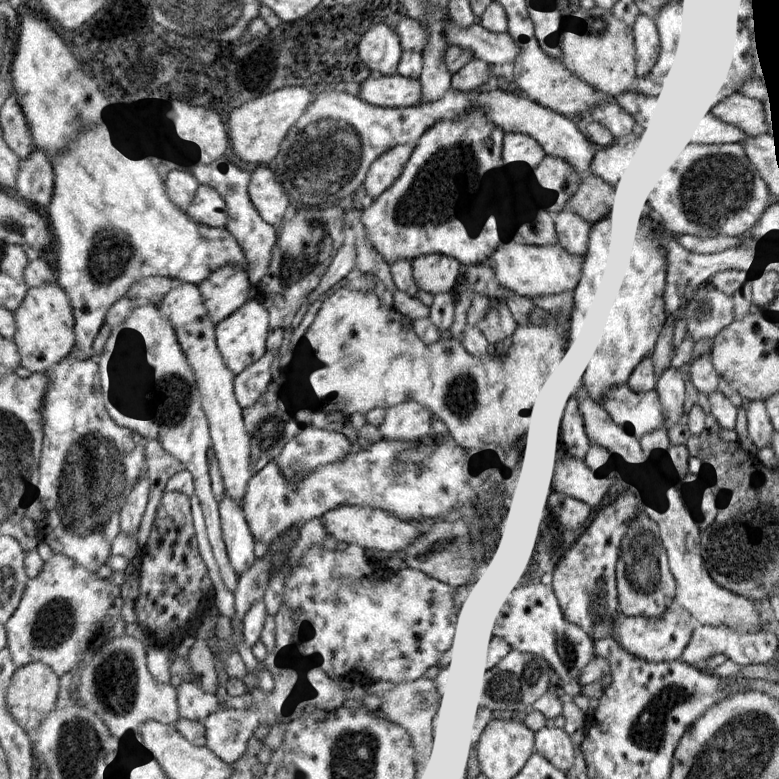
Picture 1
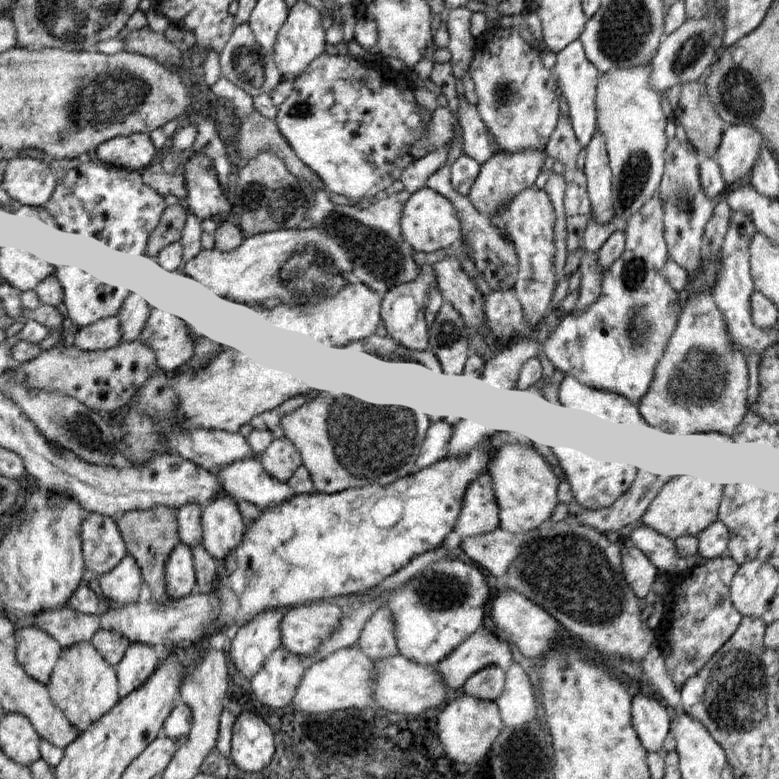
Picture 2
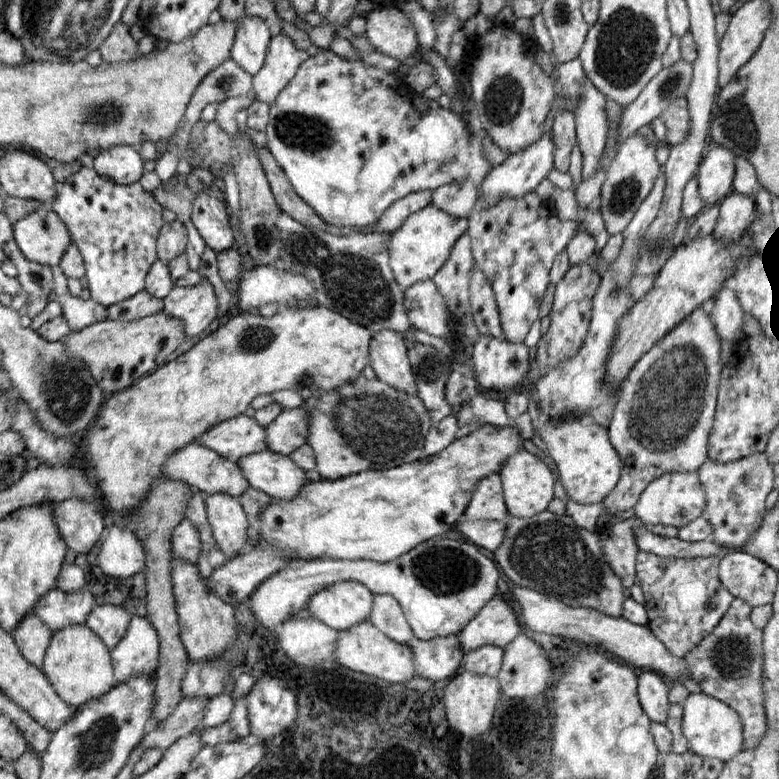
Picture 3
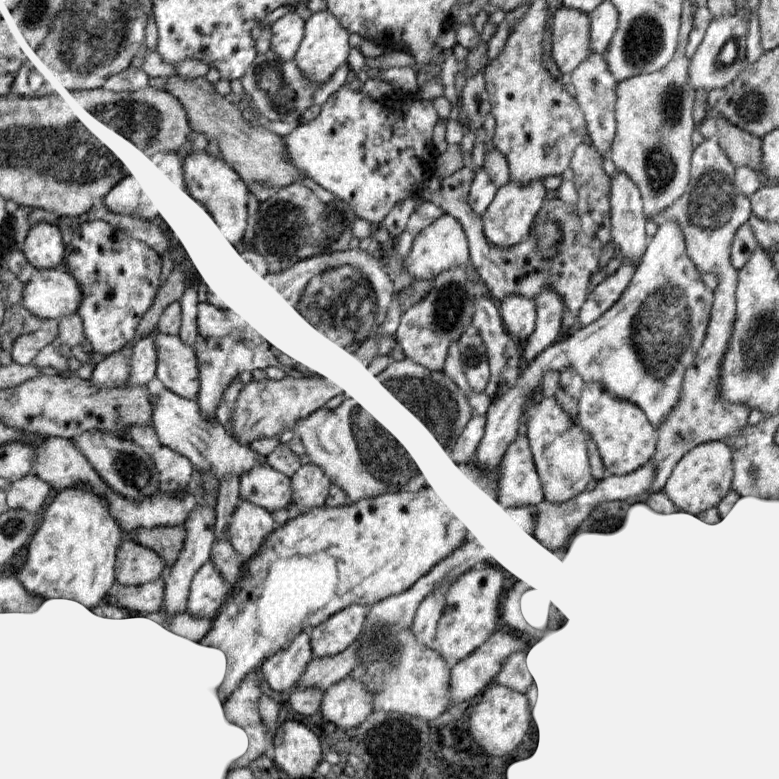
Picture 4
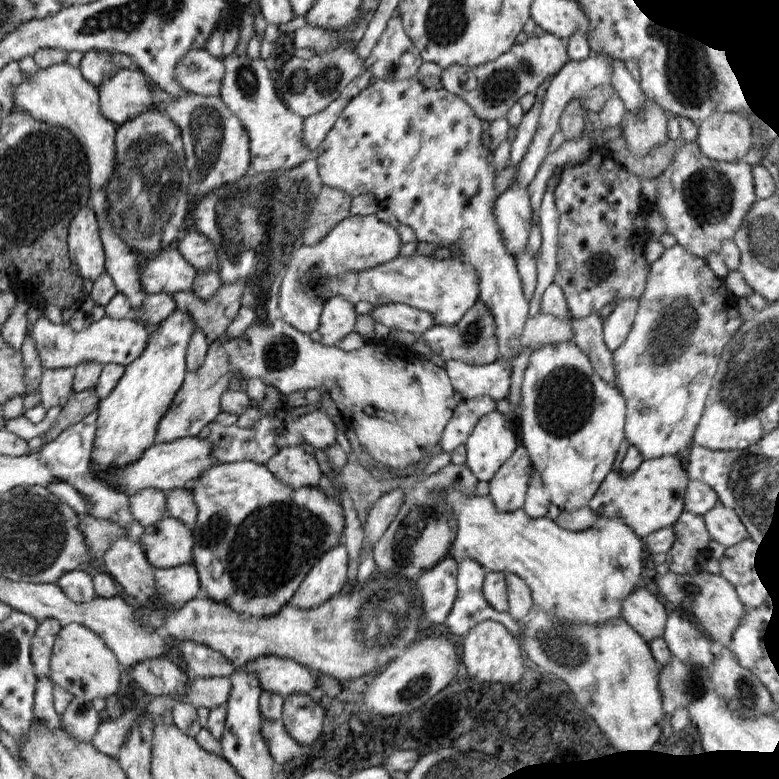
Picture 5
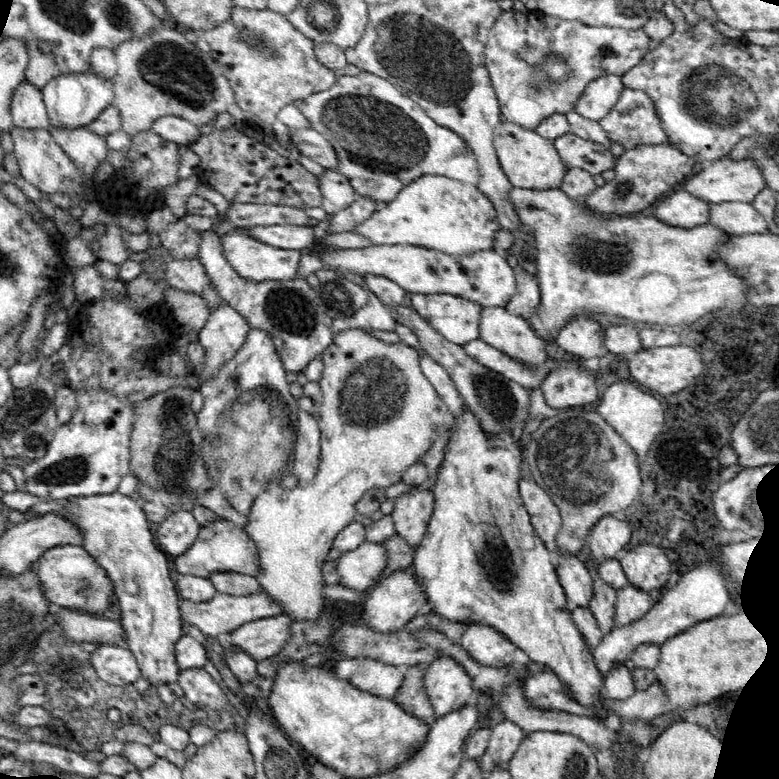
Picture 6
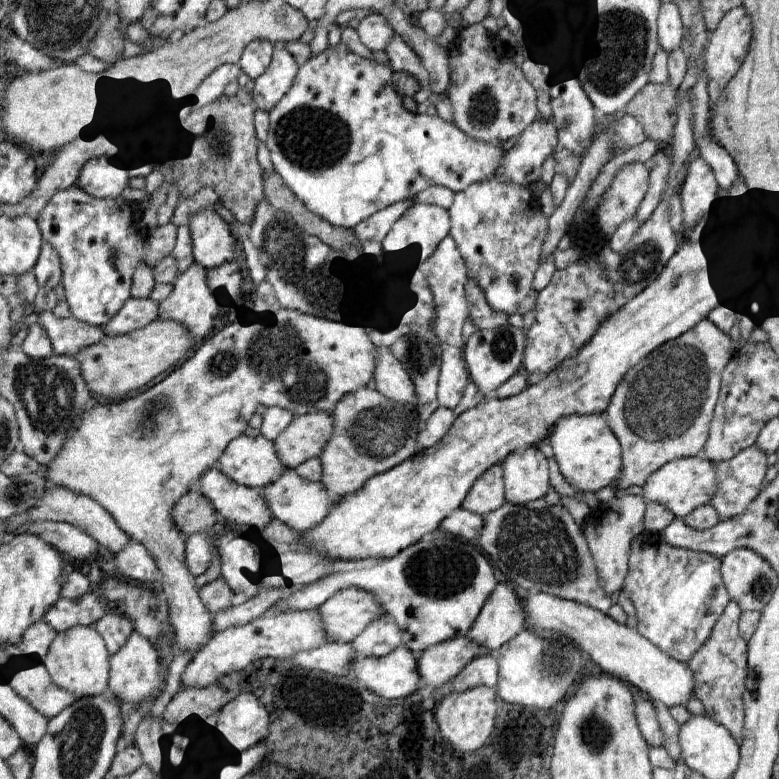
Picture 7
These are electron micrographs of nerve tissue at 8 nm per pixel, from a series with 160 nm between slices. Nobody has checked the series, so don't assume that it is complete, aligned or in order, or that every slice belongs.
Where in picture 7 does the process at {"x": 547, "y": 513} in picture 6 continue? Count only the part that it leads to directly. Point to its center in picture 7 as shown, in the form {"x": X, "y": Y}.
{"x": 349, "y": 612}

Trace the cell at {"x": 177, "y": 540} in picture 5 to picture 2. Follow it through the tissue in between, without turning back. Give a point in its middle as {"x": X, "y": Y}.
{"x": 104, "y": 547}

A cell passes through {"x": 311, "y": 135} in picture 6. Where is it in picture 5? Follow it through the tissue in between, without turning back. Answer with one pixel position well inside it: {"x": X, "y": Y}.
{"x": 617, "y": 327}

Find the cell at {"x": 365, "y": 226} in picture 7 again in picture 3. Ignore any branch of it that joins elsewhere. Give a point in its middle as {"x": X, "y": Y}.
{"x": 400, "y": 212}

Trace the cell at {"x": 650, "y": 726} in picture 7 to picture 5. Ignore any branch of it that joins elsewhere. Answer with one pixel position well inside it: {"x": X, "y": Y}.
{"x": 644, "y": 612}

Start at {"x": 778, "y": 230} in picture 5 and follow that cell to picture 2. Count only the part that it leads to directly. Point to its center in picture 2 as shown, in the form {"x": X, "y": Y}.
{"x": 772, "y": 272}

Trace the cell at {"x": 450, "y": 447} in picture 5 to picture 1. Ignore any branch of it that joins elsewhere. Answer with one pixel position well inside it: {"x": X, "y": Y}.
{"x": 250, "y": 382}

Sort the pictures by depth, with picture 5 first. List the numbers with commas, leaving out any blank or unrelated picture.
5, 1, 6, 4, 2, 3, 7

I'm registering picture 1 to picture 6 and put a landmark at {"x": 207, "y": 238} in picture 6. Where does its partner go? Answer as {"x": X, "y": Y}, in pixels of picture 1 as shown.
{"x": 259, "y": 578}

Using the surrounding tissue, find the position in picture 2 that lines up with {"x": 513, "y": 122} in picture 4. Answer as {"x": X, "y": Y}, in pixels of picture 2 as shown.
{"x": 503, "y": 106}

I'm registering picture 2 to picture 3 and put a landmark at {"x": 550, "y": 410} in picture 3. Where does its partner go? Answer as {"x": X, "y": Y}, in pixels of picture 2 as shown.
{"x": 565, "y": 378}

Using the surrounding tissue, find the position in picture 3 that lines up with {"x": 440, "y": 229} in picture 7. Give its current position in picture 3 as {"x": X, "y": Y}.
{"x": 448, "y": 237}

